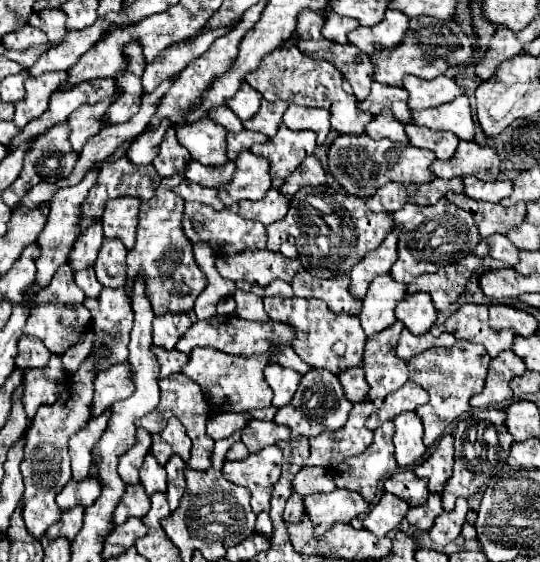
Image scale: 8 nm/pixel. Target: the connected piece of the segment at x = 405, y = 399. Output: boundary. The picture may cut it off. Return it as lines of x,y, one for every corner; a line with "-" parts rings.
407,381
401,389
397,389
395,393
385,397
385,401
379,407
379,411
367,419
365,426
374,431
385,419
393,419
403,411
415,411
427,399
429,399
429,395
427,395
427,391
423,387
419,387
413,381

